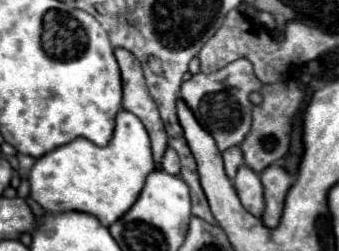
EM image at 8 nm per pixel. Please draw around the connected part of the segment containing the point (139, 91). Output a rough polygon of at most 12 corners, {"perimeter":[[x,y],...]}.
{"perimeter":[[115,49],[123,77],[123,109],[141,119],[159,163],[167,133],[147,93],[141,65]]}

